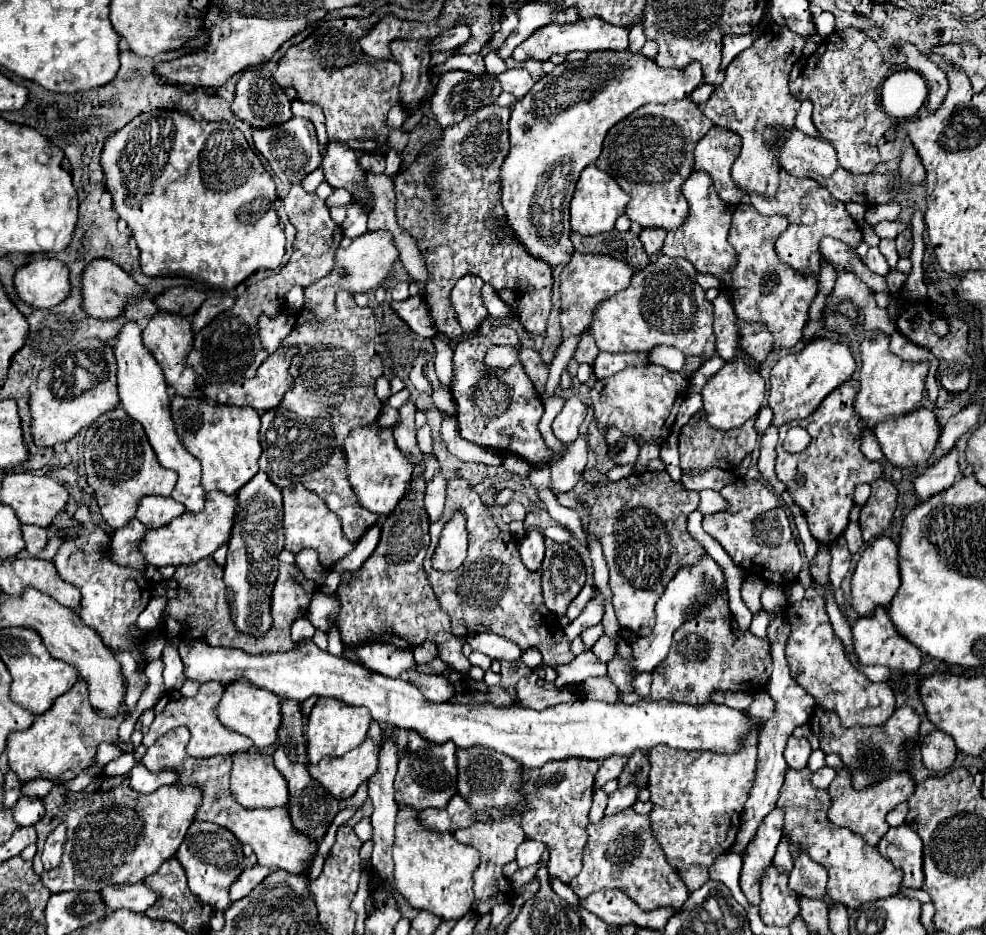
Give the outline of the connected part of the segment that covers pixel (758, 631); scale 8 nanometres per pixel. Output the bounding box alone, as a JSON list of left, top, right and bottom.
[751,610,773,638]

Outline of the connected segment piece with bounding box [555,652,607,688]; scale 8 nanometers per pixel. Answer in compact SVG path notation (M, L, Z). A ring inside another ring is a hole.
M583 652L573 662L565 664L557 670L555 686L563 688L565 684L583 682L591 676L607 676L607 666L603 662L599 662L593 652Z

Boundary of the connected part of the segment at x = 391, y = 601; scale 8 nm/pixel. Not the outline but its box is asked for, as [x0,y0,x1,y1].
[337,400,471,674]

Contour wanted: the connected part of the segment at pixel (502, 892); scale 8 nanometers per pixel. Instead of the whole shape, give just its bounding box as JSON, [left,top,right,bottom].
[455,816,525,914]

